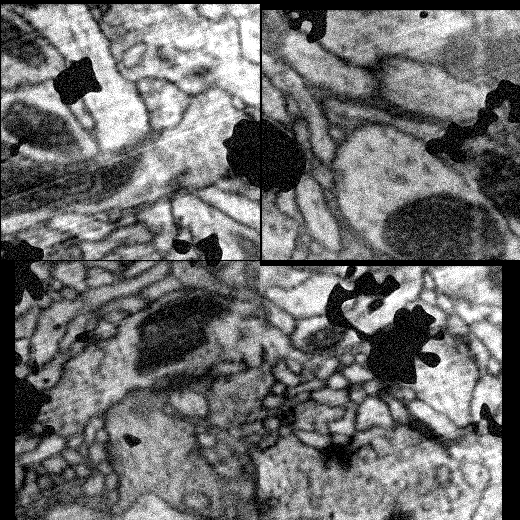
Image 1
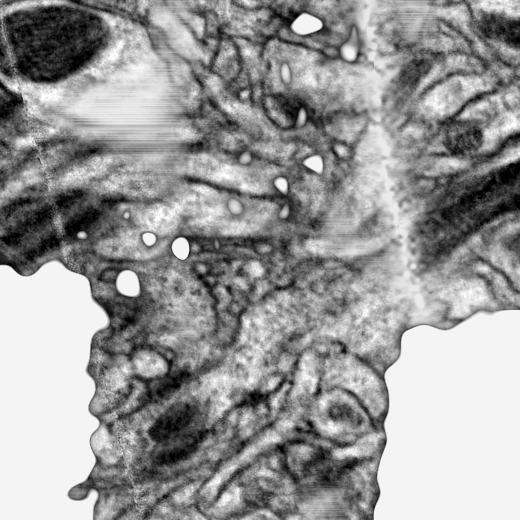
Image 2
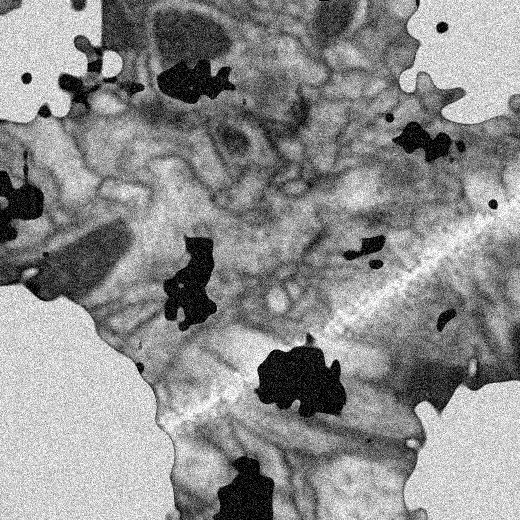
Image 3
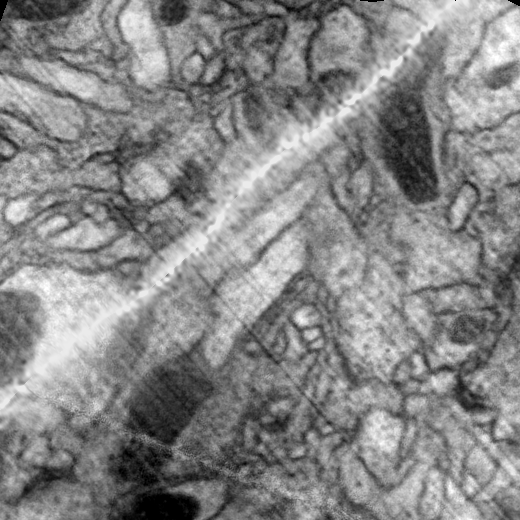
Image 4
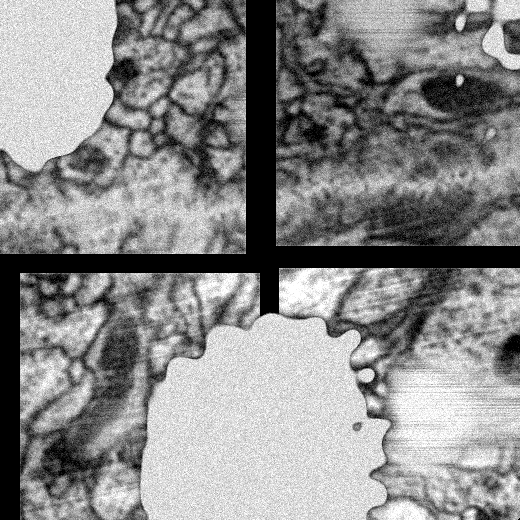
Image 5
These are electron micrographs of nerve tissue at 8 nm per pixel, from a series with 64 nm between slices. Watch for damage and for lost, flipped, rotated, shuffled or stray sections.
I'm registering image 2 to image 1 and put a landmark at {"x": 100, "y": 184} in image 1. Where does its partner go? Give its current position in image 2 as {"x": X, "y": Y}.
{"x": 452, "y": 211}

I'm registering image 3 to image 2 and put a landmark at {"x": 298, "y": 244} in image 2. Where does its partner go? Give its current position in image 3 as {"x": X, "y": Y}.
{"x": 225, "y": 312}

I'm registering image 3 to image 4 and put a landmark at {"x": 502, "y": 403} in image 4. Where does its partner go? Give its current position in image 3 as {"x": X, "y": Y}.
{"x": 291, "y": 85}

